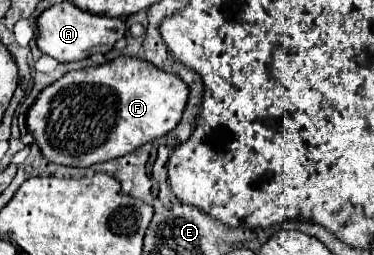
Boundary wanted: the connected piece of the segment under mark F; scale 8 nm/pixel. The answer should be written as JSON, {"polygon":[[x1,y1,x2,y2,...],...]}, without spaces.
{"polygon":[[119,57,99,67,71,71,45,87,27,113,27,129,51,163,91,167,173,131,181,121,187,95,189,89,177,75,155,69,143,59]]}

